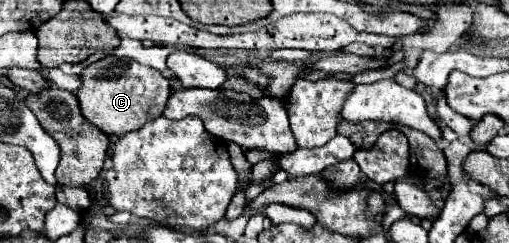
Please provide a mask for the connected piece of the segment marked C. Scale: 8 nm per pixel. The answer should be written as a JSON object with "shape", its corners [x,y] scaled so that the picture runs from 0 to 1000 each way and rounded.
{"shape":[[[208,226],[161,292],[157,342],[149,374],[157,457],[173,506],[208,556],[244,556],[259,531],[275,531],[283,506],[318,473],[334,399],[334,333],[314,292],[275,267],[255,235]]]}

